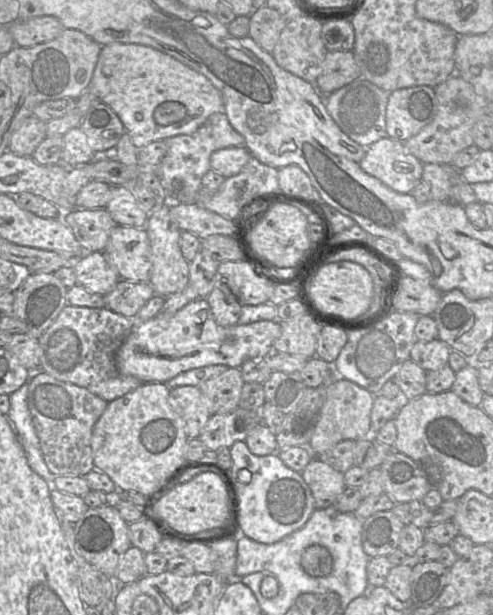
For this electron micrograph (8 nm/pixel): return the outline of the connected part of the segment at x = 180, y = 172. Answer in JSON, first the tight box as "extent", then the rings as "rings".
{"extent":[155,112,245,202],"rings":[[[225,112],[210,116],[195,132],[178,135],[167,141],[167,153],[155,169],[169,202],[196,202],[201,187],[202,177],[211,169],[210,157],[213,152],[228,148],[244,146],[245,140],[230,124]]]}

